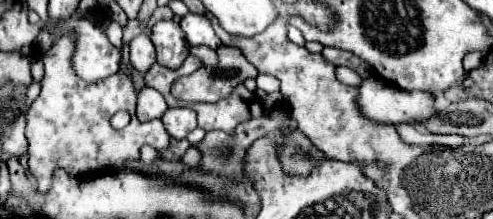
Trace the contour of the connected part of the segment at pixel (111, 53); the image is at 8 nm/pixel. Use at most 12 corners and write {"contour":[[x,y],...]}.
{"contour":[[72,16],[74,70],[94,82],[120,70],[120,50],[104,30]]}

